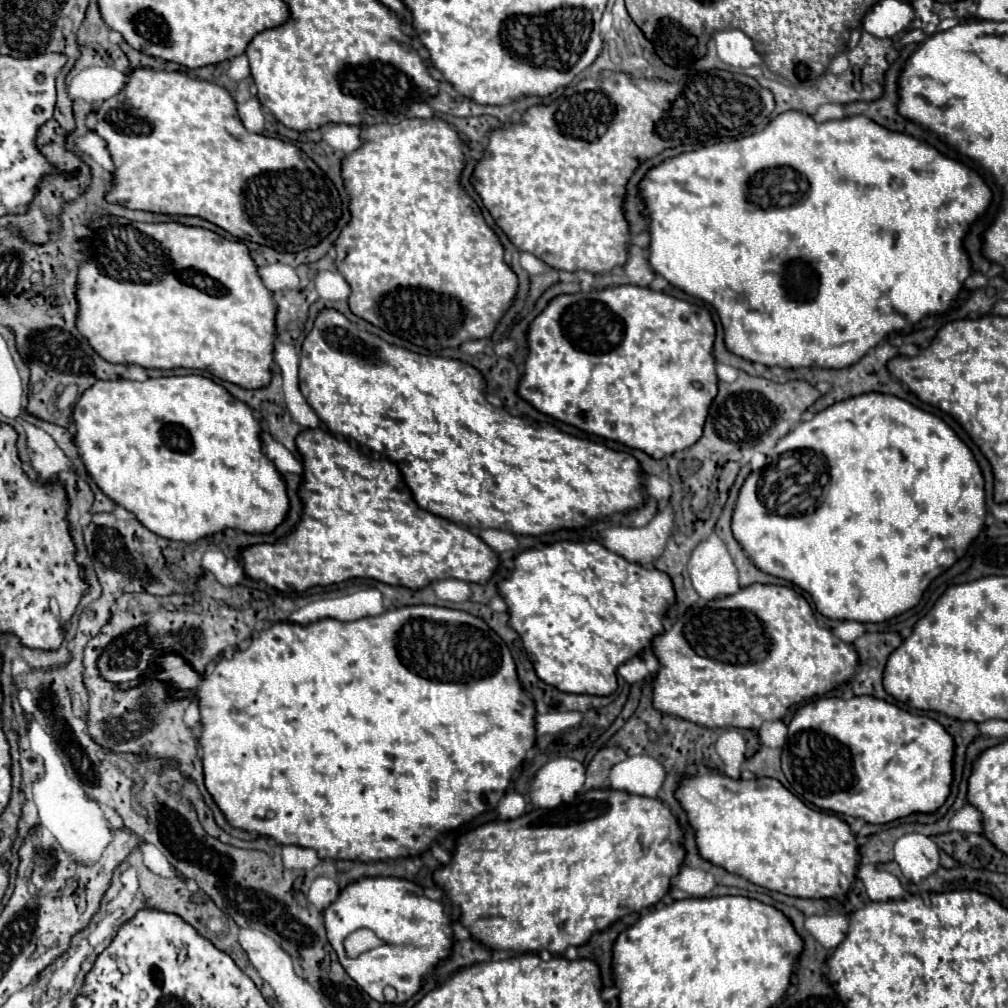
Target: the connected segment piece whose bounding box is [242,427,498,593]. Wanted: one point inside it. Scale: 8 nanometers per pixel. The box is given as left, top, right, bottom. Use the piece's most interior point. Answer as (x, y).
(360, 520)

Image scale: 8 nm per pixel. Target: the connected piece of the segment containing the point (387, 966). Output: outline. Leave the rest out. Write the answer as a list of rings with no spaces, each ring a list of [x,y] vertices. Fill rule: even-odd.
[[[368,877],[340,891],[340,897],[324,911],[328,941],[338,953],[346,973],[376,1001],[384,1001],[382,987],[392,985],[398,991],[396,1005],[404,1005],[426,983],[434,967],[452,957],[454,931],[452,919],[440,901],[428,899],[424,889],[408,879],[398,877]],[[356,929],[372,929],[382,945],[362,953],[358,959],[344,957],[342,941]]]

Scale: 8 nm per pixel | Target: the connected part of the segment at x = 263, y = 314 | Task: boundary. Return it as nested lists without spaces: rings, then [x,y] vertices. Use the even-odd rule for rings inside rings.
[[[102,217],[92,221],[90,225],[92,237],[86,239],[88,253],[86,261],[80,263],[78,271],[78,329],[88,339],[88,343],[96,349],[98,355],[102,355],[110,363],[122,363],[122,365],[140,365],[146,369],[202,369],[208,371],[212,377],[220,381],[234,383],[242,389],[262,389],[270,385],[272,381],[272,365],[274,365],[274,341],[276,341],[276,303],[272,297],[272,291],[260,281],[260,275],[256,273],[256,263],[248,251],[248,247],[242,241],[230,241],[222,235],[200,229],[200,227],[184,227],[180,223],[136,223],[122,217]]]

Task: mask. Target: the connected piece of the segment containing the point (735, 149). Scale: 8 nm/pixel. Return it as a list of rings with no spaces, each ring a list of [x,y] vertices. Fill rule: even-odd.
[[[788,111],[788,113],[780,113],[776,119],[772,119],[768,123],[768,127],[764,127],[760,133],[754,133],[750,137],[744,137],[744,139],[738,139],[738,141],[730,141],[730,143],[718,143],[718,145],[712,145],[712,147],[702,147],[698,151],[690,151],[690,153],[682,153],[678,157],[672,157],[668,161],[664,161],[662,165],[654,167],[648,171],[648,175],[644,177],[644,181],[640,183],[640,191],[642,191],[642,197],[646,199],[646,205],[648,205],[648,213],[650,213],[650,265],[654,271],[658,271],[666,281],[670,281],[672,285],[676,285],[678,289],[686,291],[688,295],[694,295],[706,303],[710,303],[720,319],[722,319],[722,325],[724,325],[724,341],[726,341],[726,347],[728,351],[732,351],[734,355],[738,357],[744,357],[748,361],[758,361],[758,363],[764,363],[768,367],[782,367],[782,369],[790,369],[790,367],[834,367],[834,369],[840,369],[840,367],[848,367],[856,361],[860,361],[868,349],[876,347],[880,341],[884,341],[892,331],[902,331],[902,325],[918,325],[922,321],[922,317],[930,317],[930,315],[944,315],[952,309],[952,303],[954,301],[960,301],[960,293],[964,289],[964,281],[974,273],[974,267],[972,267],[972,261],[968,257],[968,251],[964,249],[964,237],[970,229],[970,225],[974,221],[978,221],[990,207],[992,203],[992,191],[990,187],[984,183],[984,179],[972,171],[970,167],[966,167],[964,163],[956,161],[956,159],[950,159],[946,155],[942,155],[938,149],[934,149],[932,145],[924,143],[924,141],[918,141],[914,139],[912,135],[906,135],[906,133],[898,133],[898,131],[890,131],[878,123],[874,123],[872,119],[868,117],[862,117],[862,115],[854,115],[854,117],[846,117],[846,119],[838,119],[838,121],[824,121],[824,123],[818,123],[814,121],[810,115],[804,115],[804,113],[796,113],[796,111]]]

